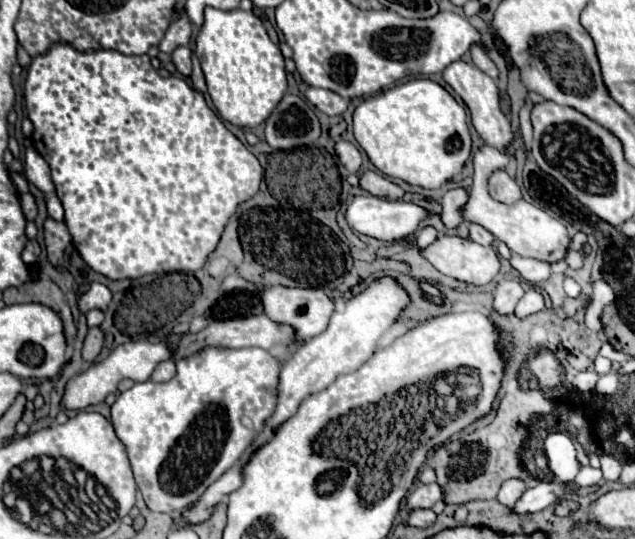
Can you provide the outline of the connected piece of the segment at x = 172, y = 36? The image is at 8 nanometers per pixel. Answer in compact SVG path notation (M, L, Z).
M181 17L181 19L173 21L173 23L169 25L169 29L167 29L163 41L159 43L159 51L163 51L163 53L169 55L175 47L179 47L179 45L189 45L191 31L193 31L193 27L191 27L191 23L189 23L187 17Z

